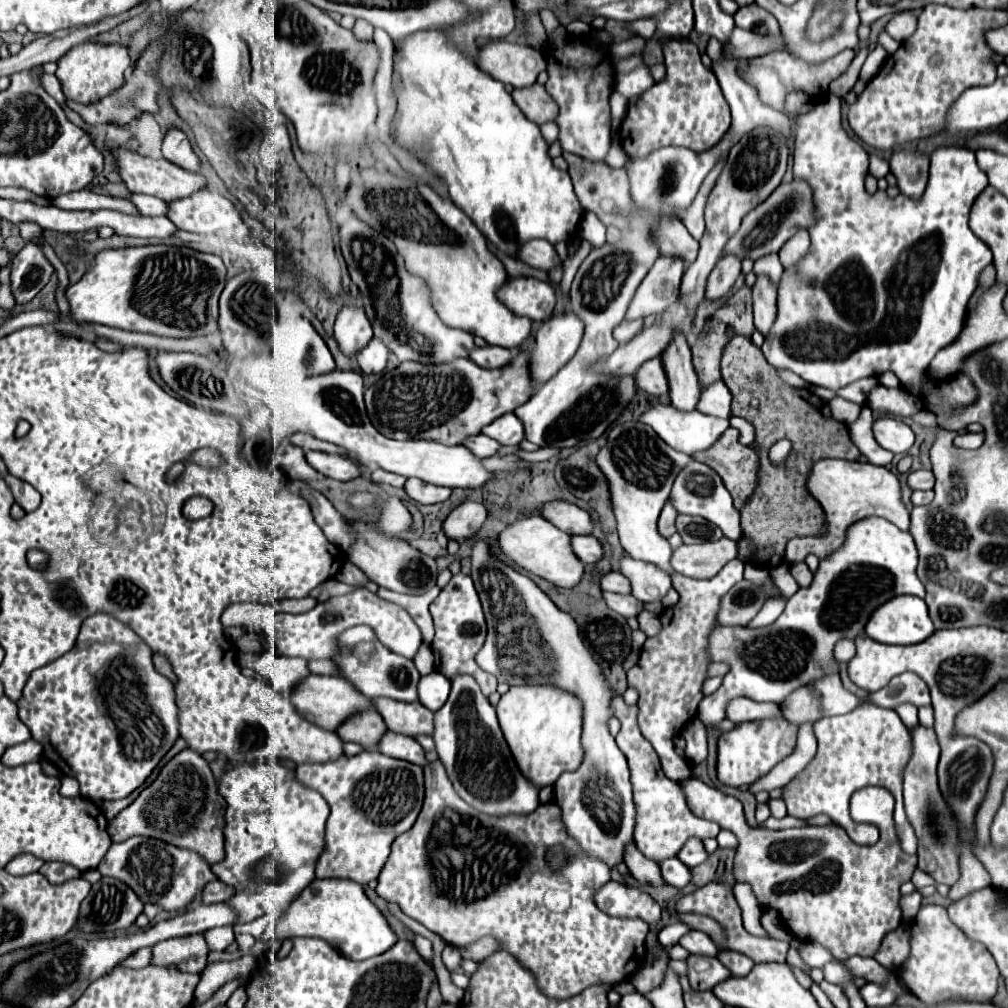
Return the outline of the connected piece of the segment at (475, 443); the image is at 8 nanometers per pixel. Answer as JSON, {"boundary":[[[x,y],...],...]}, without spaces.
{"boundary":[[[483,433],[465,439],[465,443],[461,443],[461,445],[463,445],[463,447],[469,447],[469,451],[473,451],[473,455],[479,455],[479,457],[491,457],[491,455],[495,455],[497,449],[501,447],[499,443],[495,443],[493,439],[485,437]]]}

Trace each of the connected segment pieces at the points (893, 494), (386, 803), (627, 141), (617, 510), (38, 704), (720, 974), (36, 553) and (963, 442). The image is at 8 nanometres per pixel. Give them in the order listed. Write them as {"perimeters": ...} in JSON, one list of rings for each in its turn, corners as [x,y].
{"perimeters":[[[[819,459],[813,463],[807,479],[809,493],[821,503],[825,511],[825,525],[827,533],[821,537],[795,537],[787,543],[785,559],[787,561],[803,561],[809,553],[817,555],[819,559],[833,553],[841,543],[845,541],[845,531],[855,521],[877,515],[885,517],[893,525],[897,525],[903,531],[909,531],[909,511],[901,503],[899,493],[899,479],[885,467],[877,467],[871,463],[857,463],[857,461],[845,461],[845,459]]],[[[363,751],[355,757],[339,757],[337,761],[323,763],[323,765],[299,765],[297,779],[319,791],[331,807],[331,815],[327,819],[325,831],[325,851],[317,863],[317,879],[325,877],[341,877],[357,881],[359,885],[367,885],[369,881],[377,879],[387,857],[391,851],[391,843],[397,835],[409,831],[421,811],[423,805],[423,769],[401,759],[393,759],[381,755],[379,751]]],[[[665,39],[661,49],[665,57],[665,79],[629,103],[621,123],[623,149],[633,157],[645,157],[667,145],[681,145],[699,153],[709,151],[731,125],[729,105],[725,103],[717,77],[701,63],[695,43],[687,39]]],[[[629,421],[611,427],[607,443],[599,449],[595,459],[597,467],[605,471],[605,479],[609,479],[613,515],[623,549],[633,559],[655,563],[667,573],[673,573],[673,567],[669,565],[673,551],[669,541],[663,539],[657,531],[657,517],[671,493],[671,485],[677,473],[691,461],[691,457],[665,445],[649,425],[641,421]]],[[[109,613],[87,617],[75,647],[31,673],[17,707],[19,719],[29,727],[31,737],[43,745],[43,757],[53,763],[63,777],[77,779],[81,797],[91,801],[115,801],[133,793],[179,737],[173,683],[155,671],[149,645]]],[[[689,955],[687,977],[695,991],[707,991],[707,989],[713,989],[717,983],[725,981],[727,977],[731,977],[731,973],[717,957]]],[[[33,549],[33,551],[29,551],[29,555],[27,555],[27,563],[29,563],[33,569],[45,569],[47,563],[49,563],[49,555],[43,553],[43,551],[39,551],[39,549]]],[[[965,433],[965,435],[957,435],[953,439],[953,445],[959,449],[979,449],[983,441],[985,441],[983,433]]]]}

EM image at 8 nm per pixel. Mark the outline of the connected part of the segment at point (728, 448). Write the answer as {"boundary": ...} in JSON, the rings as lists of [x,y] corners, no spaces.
{"boundary":[[[729,427],[709,451],[691,455],[695,461],[709,465],[733,495],[735,507],[741,509],[757,485],[759,457],[753,447],[739,443],[739,431]]]}

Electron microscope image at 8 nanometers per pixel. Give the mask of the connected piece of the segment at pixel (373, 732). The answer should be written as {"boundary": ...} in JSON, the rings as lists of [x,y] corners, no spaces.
{"boundary":[[[361,711],[361,715],[353,715],[353,719],[345,719],[341,723],[341,731],[335,731],[343,741],[361,743],[365,749],[373,749],[381,735],[385,733],[385,723],[381,715],[373,711]]]}

